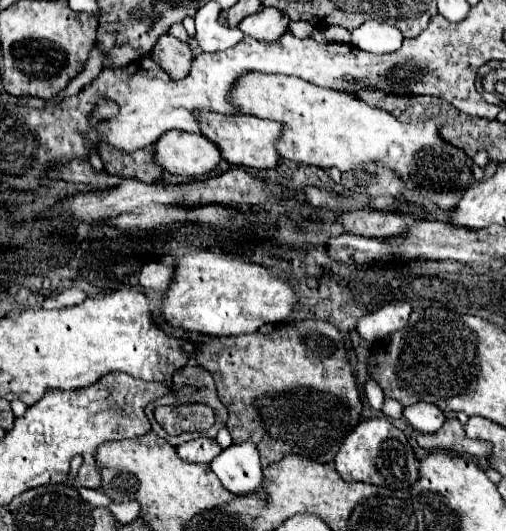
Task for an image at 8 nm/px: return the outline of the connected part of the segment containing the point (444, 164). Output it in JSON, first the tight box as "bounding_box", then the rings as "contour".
{"bounding_box":[231,73,473,191],"contour":[[[249,73],[247,77],[241,77],[231,93],[233,105],[237,105],[243,113],[263,117],[263,119],[275,119],[283,123],[283,137],[277,143],[277,149],[281,157],[299,161],[305,165],[315,165],[321,169],[339,169],[343,173],[349,173],[357,167],[365,167],[369,163],[383,165],[391,169],[399,179],[415,183],[421,191],[463,191],[473,183],[473,173],[469,165],[467,153],[463,149],[447,143],[437,127],[437,121],[415,121],[415,123],[401,123],[391,113],[371,107],[365,101],[357,101],[357,97],[337,93],[331,89],[323,89],[317,85],[311,85],[299,77],[289,75],[263,75],[263,73]]]}

